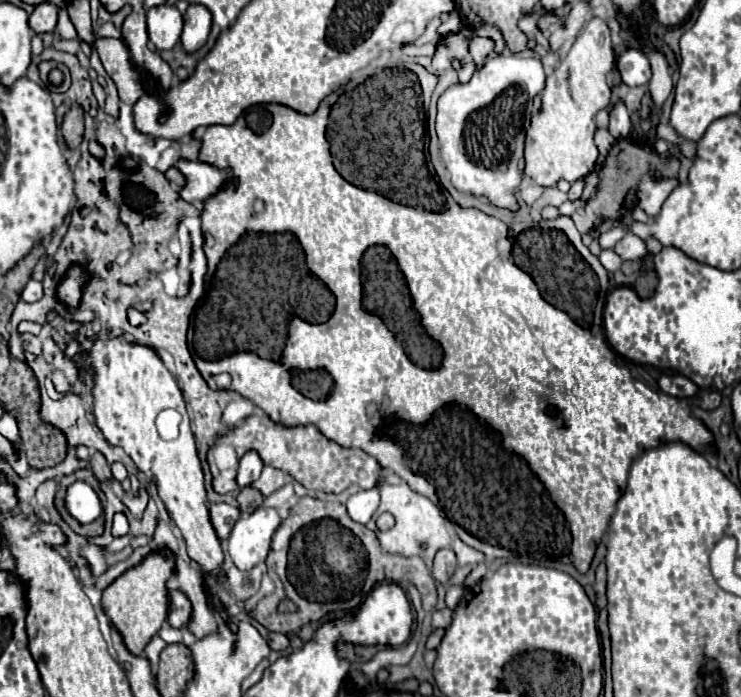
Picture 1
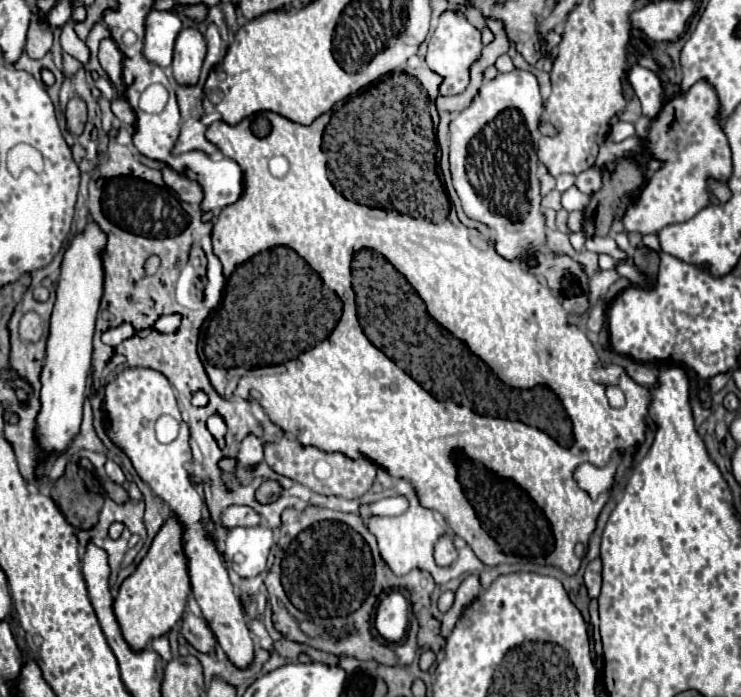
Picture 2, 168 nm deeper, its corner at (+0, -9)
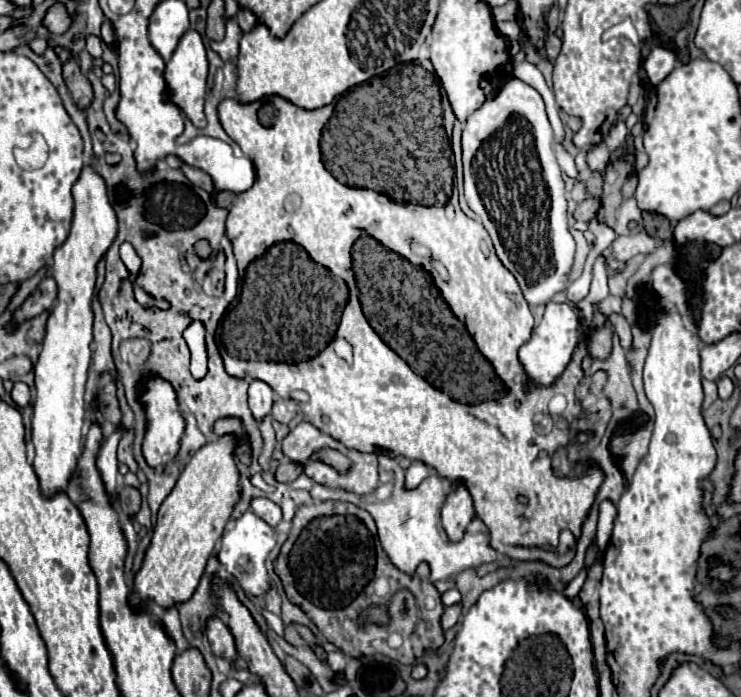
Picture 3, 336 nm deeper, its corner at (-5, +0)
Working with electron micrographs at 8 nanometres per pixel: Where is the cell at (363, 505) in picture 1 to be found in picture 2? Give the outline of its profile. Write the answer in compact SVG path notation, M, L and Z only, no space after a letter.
M391 496L391 498L383 498L371 504L361 504L359 506L359 516L367 522L371 516L395 516L395 514L403 514L403 510L407 508L407 500L403 496Z

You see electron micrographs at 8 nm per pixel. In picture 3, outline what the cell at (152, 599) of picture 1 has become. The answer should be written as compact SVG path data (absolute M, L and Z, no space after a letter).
M224 435L210 441L192 455L190 463L180 473L172 493L160 505L152 543L146 551L142 569L134 579L134 607L146 607L142 599L152 599L160 607L172 607L188 601L196 591L206 561L214 551L216 541L222 537L234 505L240 501L240 473L234 455L236 445L236 435Z

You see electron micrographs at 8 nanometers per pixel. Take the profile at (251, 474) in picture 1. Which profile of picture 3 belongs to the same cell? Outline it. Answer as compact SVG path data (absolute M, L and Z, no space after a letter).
M254 379L250 383L250 389L248 389L248 403L250 403L250 409L252 409L254 417L258 421L262 421L262 417L266 417L270 413L272 403L274 403L274 391L272 391L272 387L266 385L260 379Z

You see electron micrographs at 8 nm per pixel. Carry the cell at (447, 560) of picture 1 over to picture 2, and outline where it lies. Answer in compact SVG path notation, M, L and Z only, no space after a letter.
M441 536L441 540L435 546L435 562L437 566L451 566L457 558L457 550L449 536Z

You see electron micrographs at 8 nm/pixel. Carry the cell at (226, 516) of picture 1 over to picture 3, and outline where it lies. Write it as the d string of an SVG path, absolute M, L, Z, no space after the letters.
M252 499L252 511L262 517L270 527L276 527L282 521L280 507L268 499Z

